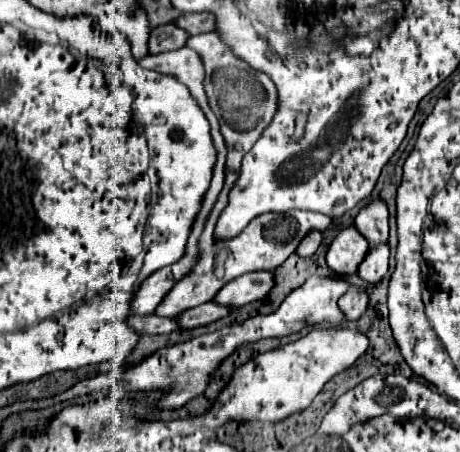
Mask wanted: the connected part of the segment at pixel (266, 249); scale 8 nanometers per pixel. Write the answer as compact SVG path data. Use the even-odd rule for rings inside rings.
M287 211L287 213L265 213L255 217L255 221L251 221L251 225L247 225L247 229L243 229L241 235L237 235L231 241L223 241L223 243L215 243L213 241L213 229L205 227L199 239L199 257L197 263L193 265L193 269L179 279L173 289L163 297L163 301L157 305L157 309L153 311L153 315L159 317L177 317L181 315L185 309L197 307L201 303L207 303L215 297L215 293L227 285L229 281L233 281L239 275L251 273L251 271L261 271L261 269L275 269L279 267L291 253L295 253L297 245L301 243L301 239L317 229L317 231L325 231L331 225L331 217L315 213L315 211Z

